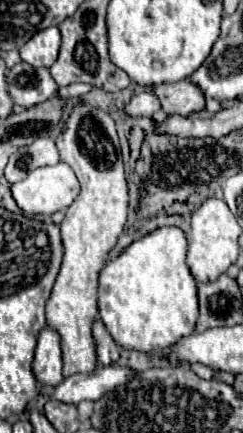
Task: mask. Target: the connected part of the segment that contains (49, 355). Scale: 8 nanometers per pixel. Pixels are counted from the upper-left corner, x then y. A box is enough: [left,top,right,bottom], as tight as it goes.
[32,327,62,387]

